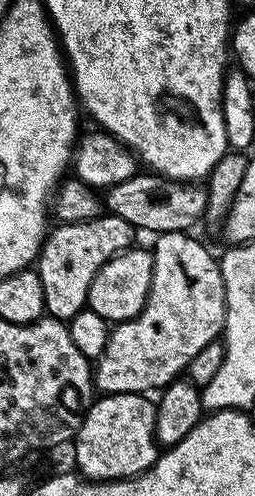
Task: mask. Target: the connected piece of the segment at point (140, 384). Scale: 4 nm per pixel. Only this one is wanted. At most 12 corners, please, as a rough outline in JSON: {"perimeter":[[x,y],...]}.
{"perimeter":[[191,233],[151,247],[150,296],[111,327],[101,395],[159,391],[217,341],[217,255]]}

